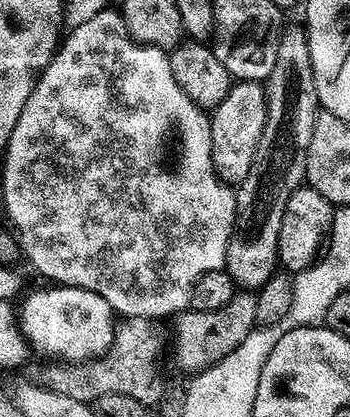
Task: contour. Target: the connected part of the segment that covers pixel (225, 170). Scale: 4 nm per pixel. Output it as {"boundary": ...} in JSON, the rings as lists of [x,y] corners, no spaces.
{"boundary":[[[236,81],[226,99],[211,110],[212,163],[216,168],[217,177],[223,184],[239,187],[242,179],[250,175],[250,167],[254,163],[254,155],[264,130],[267,114],[266,89],[258,81]]]}

